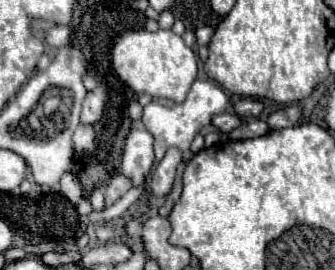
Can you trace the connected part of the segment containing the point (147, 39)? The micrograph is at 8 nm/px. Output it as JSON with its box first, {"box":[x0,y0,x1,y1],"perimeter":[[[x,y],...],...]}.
{"box":[112,31,198,103],"perimeter":[[[126,31],[122,33],[122,37],[118,37],[118,41],[112,47],[112,67],[118,73],[118,77],[132,87],[136,93],[144,93],[150,95],[152,99],[170,99],[176,103],[182,103],[186,99],[186,93],[192,85],[192,81],[196,79],[198,73],[198,57],[196,53],[184,45],[182,37],[172,33],[172,31]]]}

